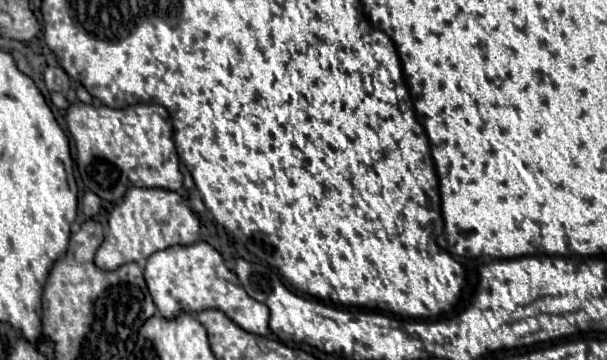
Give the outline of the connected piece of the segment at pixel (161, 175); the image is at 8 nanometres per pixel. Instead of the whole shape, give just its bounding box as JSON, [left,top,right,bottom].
[67,101,181,203]

